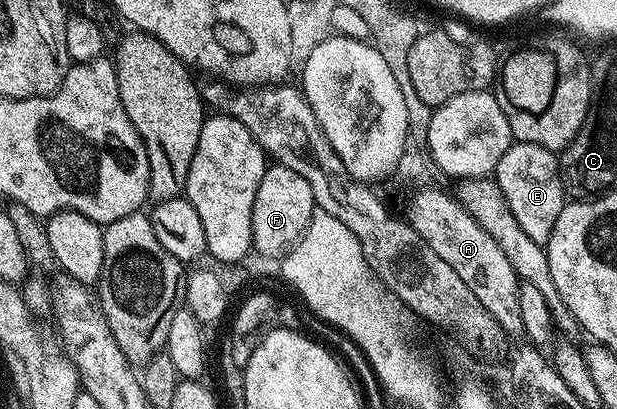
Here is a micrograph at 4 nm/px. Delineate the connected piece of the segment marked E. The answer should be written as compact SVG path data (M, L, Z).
M512 141L511 147L497 160L493 181L504 194L509 212L513 214L529 240L545 244L557 224L557 216L565 205L563 181L559 175L556 151L546 150L537 144Z

